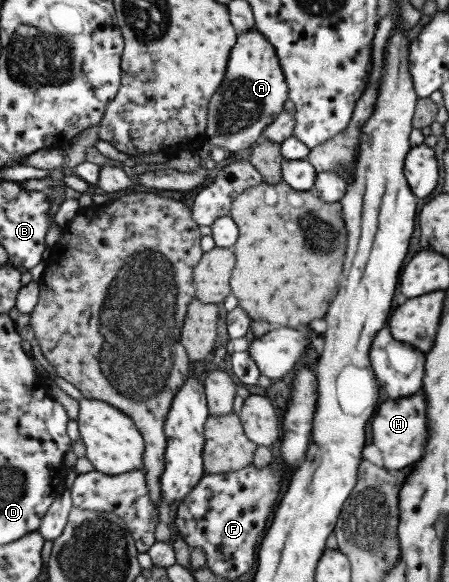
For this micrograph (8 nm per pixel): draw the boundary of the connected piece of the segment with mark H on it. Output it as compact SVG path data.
M421 390L408 397L387 398L377 404L371 416L370 431L372 445L381 453L386 471L400 471L403 467L414 465L424 454L424 444L428 438L426 431L425 397Z

